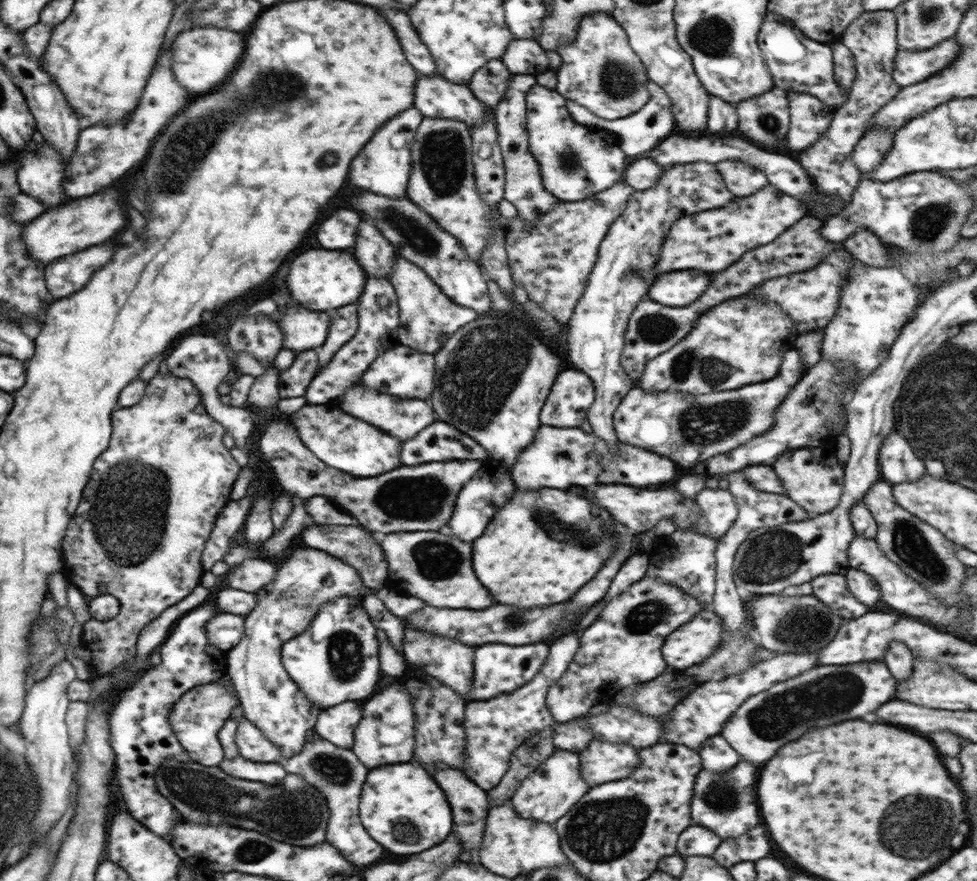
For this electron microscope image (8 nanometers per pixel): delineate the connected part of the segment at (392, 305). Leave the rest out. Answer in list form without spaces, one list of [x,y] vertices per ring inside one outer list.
[[[368,278],[364,294],[358,302],[358,328],[356,334],[346,344],[342,345],[332,359],[319,370],[316,377],[310,382],[306,391],[307,404],[333,404],[350,387],[361,381],[364,372],[376,357],[386,349],[400,345],[398,336],[399,300],[394,286],[387,278]]]

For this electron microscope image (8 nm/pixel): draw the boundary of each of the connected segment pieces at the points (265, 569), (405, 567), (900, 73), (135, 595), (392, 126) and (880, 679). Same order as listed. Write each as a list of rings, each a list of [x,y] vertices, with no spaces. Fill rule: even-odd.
[[[250,558],[244,564],[230,567],[227,576],[229,586],[247,593],[262,590],[274,580],[276,567],[267,558]]]
[[[439,531],[394,532],[380,536],[388,561],[390,585],[396,592],[416,596],[438,608],[482,610],[494,604],[472,570],[472,544]]]
[[[955,36],[928,50],[898,49],[893,66],[894,82],[897,82],[898,86],[907,87],[930,79],[950,67],[958,57],[956,54],[960,54],[960,44],[956,43]]]
[[[158,373],[152,380],[148,381],[144,397],[140,399],[138,404],[134,404],[132,408],[120,408],[120,410],[112,412],[112,440],[110,440],[110,446],[106,448],[106,452],[102,452],[96,458],[94,472],[92,472],[94,480],[90,480],[86,484],[86,488],[82,492],[82,502],[78,504],[76,514],[70,518],[68,530],[66,530],[66,534],[62,539],[63,560],[65,561],[64,570],[68,584],[74,584],[88,600],[104,593],[112,594],[112,596],[118,598],[120,603],[119,613],[114,618],[107,621],[98,621],[91,618],[82,625],[82,647],[92,652],[90,667],[98,678],[108,675],[112,676],[114,672],[124,668],[128,658],[137,654],[136,640],[138,640],[140,631],[152,620],[158,618],[160,613],[164,612],[168,606],[172,606],[172,604],[176,604],[178,601],[186,598],[200,584],[200,578],[204,574],[204,567],[200,564],[200,556],[202,556],[204,544],[208,541],[208,537],[210,537],[218,517],[222,514],[220,510],[230,500],[230,490],[232,490],[233,484],[240,474],[240,466],[230,456],[226,445],[222,444],[222,436],[224,436],[224,428],[206,412],[204,403],[202,403],[202,395],[200,395],[200,391],[196,389],[196,386],[188,378],[179,378],[170,373]],[[120,464],[142,464],[144,470],[122,470],[122,468],[116,468]]]
[[[410,108],[408,112],[402,112],[400,116],[394,116],[388,124],[384,124],[362,148],[362,152],[352,160],[350,182],[374,194],[395,198],[407,196],[408,178],[412,170],[411,144],[414,142],[414,132],[418,129],[418,124],[422,122],[422,116],[416,108]]]
[[[883,660],[846,666],[820,666],[808,670],[800,676],[773,684],[765,692],[746,699],[737,708],[721,731],[727,740],[740,754],[740,759],[760,764],[770,760],[778,748],[800,738],[810,728],[824,728],[856,716],[874,714],[882,704],[894,698],[896,680]]]

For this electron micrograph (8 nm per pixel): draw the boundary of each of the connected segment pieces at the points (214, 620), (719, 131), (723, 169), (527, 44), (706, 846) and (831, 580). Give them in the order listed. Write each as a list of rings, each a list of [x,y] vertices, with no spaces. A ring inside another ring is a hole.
[[[219,612],[206,622],[206,635],[210,644],[220,650],[228,651],[244,636],[244,617]]]
[[[710,95],[710,101],[708,101],[707,128],[712,135],[722,136],[734,134],[734,130],[739,128],[735,105],[726,103],[724,99],[720,99],[716,95]]]
[[[726,159],[716,163],[726,187],[737,197],[746,197],[762,190],[769,182],[766,173],[746,161]]]
[[[514,39],[507,46],[502,62],[512,74],[530,74],[537,77],[548,68],[548,58],[538,41]]]
[[[691,824],[678,836],[677,855],[711,857],[722,841],[715,832]]]
[[[832,573],[817,576],[810,583],[812,594],[846,621],[858,618],[871,609],[850,592],[844,575]]]

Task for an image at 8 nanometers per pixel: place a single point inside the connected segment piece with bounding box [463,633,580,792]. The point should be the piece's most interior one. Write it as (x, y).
(494, 728)

